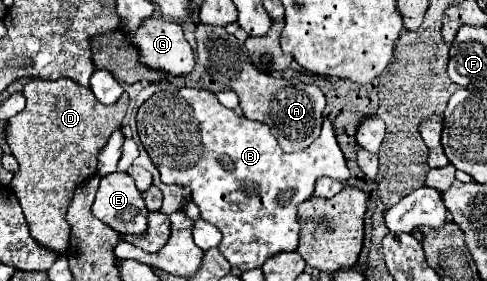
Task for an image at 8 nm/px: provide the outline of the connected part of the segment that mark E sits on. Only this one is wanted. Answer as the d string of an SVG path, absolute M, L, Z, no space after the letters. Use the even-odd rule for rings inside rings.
M126 172L106 174L100 180L96 200L92 204L92 214L106 226L122 234L144 234L146 214L142 194L134 180Z

